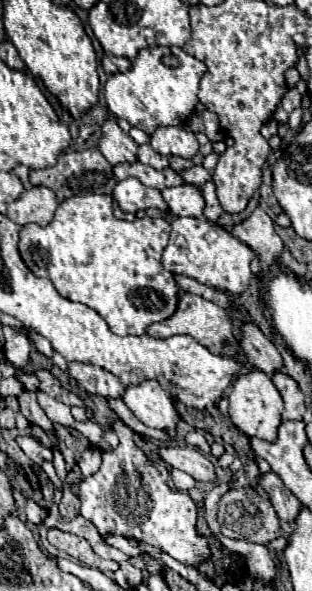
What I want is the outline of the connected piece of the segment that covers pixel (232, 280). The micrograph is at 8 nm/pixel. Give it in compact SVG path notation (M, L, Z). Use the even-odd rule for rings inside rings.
M174 218L172 234L162 254L162 264L172 274L186 274L198 280L200 284L222 288L240 296L250 286L252 280L250 262L254 258L258 258L258 254L242 240L226 232L222 226L210 224L204 218Z

